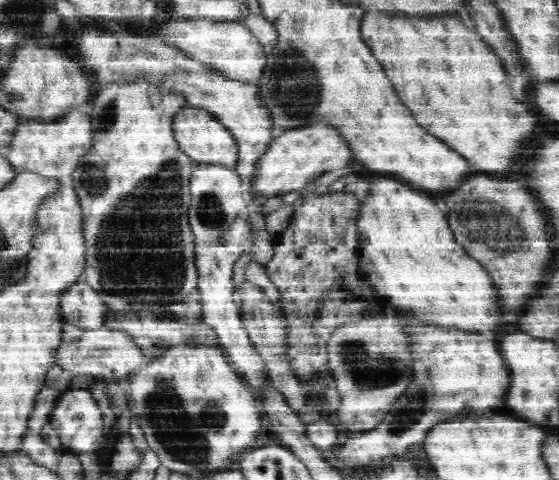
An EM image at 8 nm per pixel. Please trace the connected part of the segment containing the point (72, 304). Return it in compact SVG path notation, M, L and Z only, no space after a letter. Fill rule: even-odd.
M85 279L66 289L61 300L62 314L68 323L86 327L88 330L100 329L108 323L110 306L106 304L101 293Z

